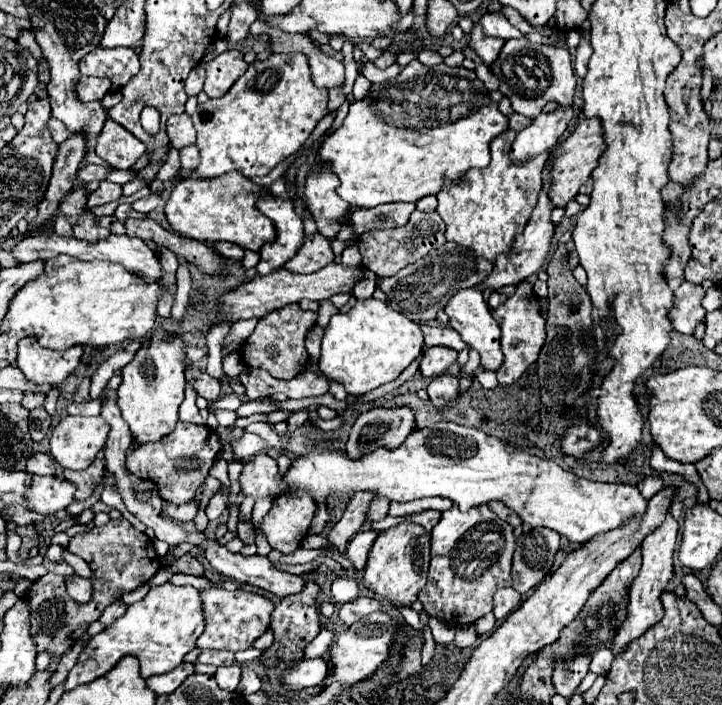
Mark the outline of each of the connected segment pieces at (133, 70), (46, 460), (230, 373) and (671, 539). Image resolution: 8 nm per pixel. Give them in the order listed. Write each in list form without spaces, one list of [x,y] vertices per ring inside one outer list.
[[[96,47],[84,57],[84,61],[80,61],[80,67],[84,67],[84,75],[110,77],[112,89],[122,89],[138,73],[140,61],[134,49]]]
[[[38,453],[28,459],[28,471],[34,475],[56,475],[56,463],[50,455]]]
[[[228,353],[222,359],[222,367],[224,367],[226,377],[238,377],[242,373],[242,369],[244,369],[244,363],[240,361],[240,355],[238,353]]]
[[[666,513],[664,523],[642,541],[642,553],[644,553],[642,569],[640,569],[640,575],[632,581],[632,585],[628,589],[630,603],[628,603],[626,619],[622,621],[622,627],[616,631],[616,637],[610,645],[614,655],[622,653],[634,639],[642,637],[642,633],[652,629],[664,617],[664,607],[662,607],[660,595],[662,595],[662,591],[666,591],[666,585],[672,577],[672,555],[674,555],[674,545],[676,545],[676,533],[678,533],[678,523],[672,519],[670,513]]]

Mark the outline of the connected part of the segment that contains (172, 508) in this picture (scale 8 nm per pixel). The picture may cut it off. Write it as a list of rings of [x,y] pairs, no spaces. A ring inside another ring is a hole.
[[[202,489],[198,491],[198,499],[196,501],[190,501],[190,503],[184,503],[184,505],[164,505],[162,515],[172,519],[172,521],[176,521],[176,523],[190,523],[196,517],[200,495],[202,495]]]

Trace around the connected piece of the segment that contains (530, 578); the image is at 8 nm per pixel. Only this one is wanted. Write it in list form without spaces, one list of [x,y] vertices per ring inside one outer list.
[[[538,527],[518,537],[512,561],[512,587],[524,595],[542,583],[542,579],[552,569],[558,547],[560,535],[552,529]]]

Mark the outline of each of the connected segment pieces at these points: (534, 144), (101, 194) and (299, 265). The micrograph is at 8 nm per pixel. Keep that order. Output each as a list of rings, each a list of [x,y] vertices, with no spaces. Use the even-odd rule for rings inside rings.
[[[558,105],[554,111],[542,112],[532,123],[522,129],[514,143],[510,157],[514,163],[524,163],[542,151],[550,151],[566,131],[574,117],[574,105]]]
[[[102,181],[100,187],[88,195],[88,207],[92,209],[92,207],[98,207],[98,205],[104,205],[110,201],[118,201],[120,197],[122,197],[120,185],[110,183],[110,181]]]
[[[314,233],[304,239],[302,249],[298,249],[298,253],[286,263],[286,269],[294,273],[314,273],[332,261],[334,253],[330,239],[322,237],[320,233]]]

